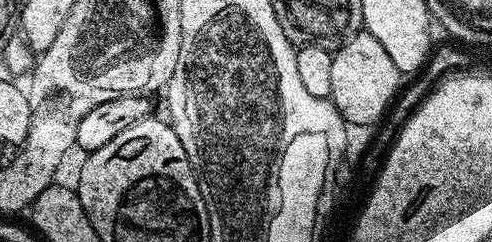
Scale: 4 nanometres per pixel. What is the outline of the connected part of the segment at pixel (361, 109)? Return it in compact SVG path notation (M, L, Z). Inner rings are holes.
M363 30L334 52L330 99L338 107L347 125L374 124L387 115L399 95L398 79L398 67L392 58L388 58L388 50L384 50L384 46L380 46L380 42L376 42L370 32Z

